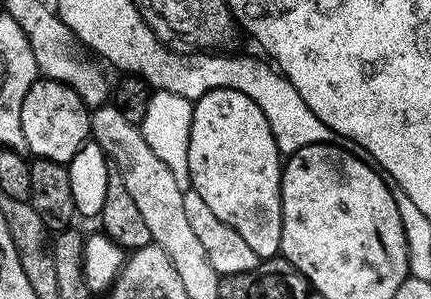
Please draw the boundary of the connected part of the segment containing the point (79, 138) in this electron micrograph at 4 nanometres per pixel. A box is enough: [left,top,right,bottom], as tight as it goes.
[21,78,90,165]

